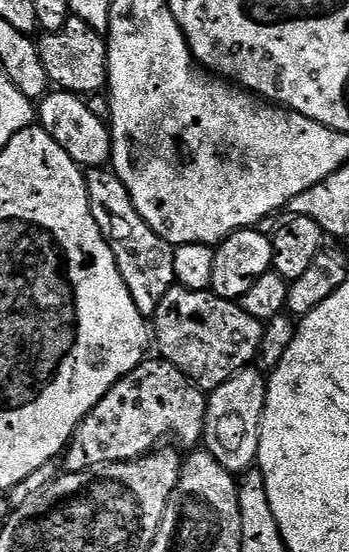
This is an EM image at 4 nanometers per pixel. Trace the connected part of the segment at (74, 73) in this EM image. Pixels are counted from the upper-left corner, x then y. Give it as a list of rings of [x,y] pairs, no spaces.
[[[71,17],[64,25],[63,29],[50,31],[42,34],[39,39],[43,65],[47,69],[47,77],[54,88],[62,91],[69,91],[72,95],[88,97],[97,92],[104,92],[109,82],[109,44],[106,36],[100,31],[91,29],[87,21]]]

